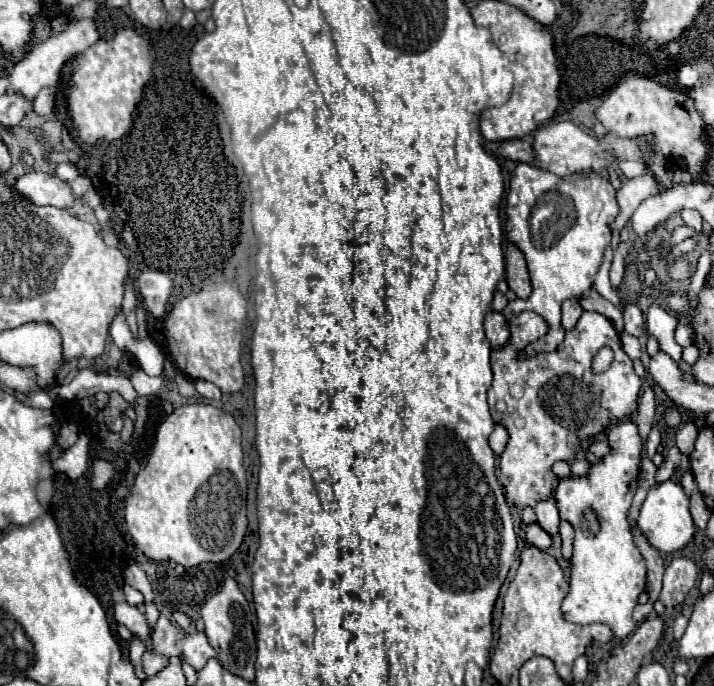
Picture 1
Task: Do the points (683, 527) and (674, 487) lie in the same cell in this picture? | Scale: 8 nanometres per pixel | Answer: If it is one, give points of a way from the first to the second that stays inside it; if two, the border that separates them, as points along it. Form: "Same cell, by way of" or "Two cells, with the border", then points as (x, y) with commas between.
Same cell, by way of (678, 521)

